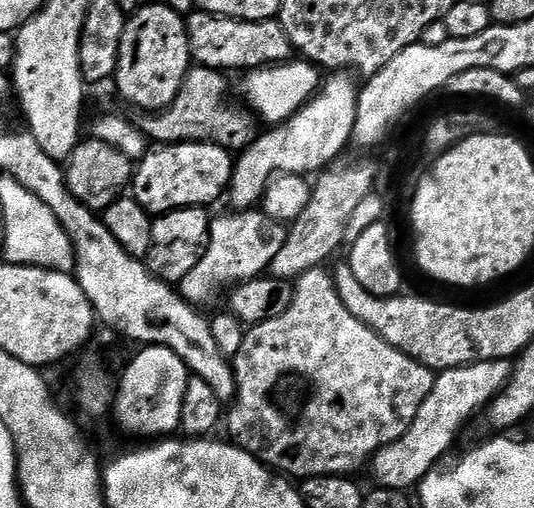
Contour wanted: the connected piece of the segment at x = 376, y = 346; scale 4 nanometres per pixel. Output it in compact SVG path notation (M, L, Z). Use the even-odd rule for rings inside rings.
M324 267L312 268L300 276L291 306L284 314L246 331L243 346L239 346L239 354L231 363L237 394L236 402L227 408L228 439L289 478L349 476L356 468L366 467L383 446L407 434L435 379L430 368L383 342L379 334L367 330L343 306L332 271Z

